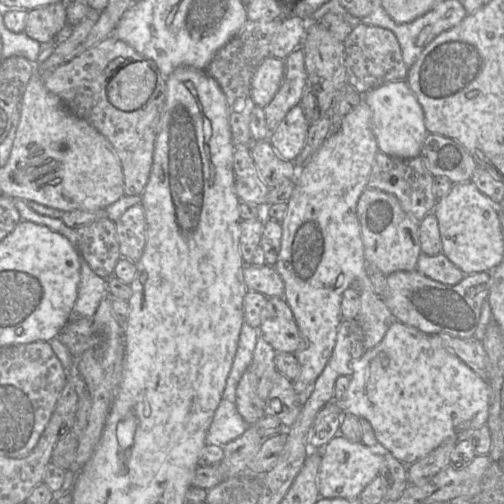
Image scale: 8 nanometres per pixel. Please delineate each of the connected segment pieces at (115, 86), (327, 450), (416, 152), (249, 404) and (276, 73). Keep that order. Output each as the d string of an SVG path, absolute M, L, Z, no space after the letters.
M131 62L121 68L108 82L108 101L117 109L131 112L142 107L156 87L155 72L146 62Z
M341 434L335 435L321 452L318 472L318 490L322 498L357 499L364 488L379 475L383 463L383 452L355 443Z
M406 80L384 83L362 95L371 109L371 128L380 152L400 159L420 156L428 131L424 112Z
M247 368L244 374L241 376L239 383L236 388L236 406L237 410L243 419L250 426L254 425L260 418L262 418L264 413L264 408L266 405L266 400L262 400L257 393L257 379L252 370Z
M273 56L265 58L256 69L250 85L251 99L264 108L278 91L284 75L285 61Z

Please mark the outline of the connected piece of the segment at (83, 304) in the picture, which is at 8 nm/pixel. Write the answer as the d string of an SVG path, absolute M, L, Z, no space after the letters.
M79 256L80 282L73 315L93 318L102 299L108 294L107 279L99 277Z

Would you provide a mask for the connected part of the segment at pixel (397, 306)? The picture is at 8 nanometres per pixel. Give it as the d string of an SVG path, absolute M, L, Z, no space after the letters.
M417 269L397 271L387 276L383 300L394 320L414 327L422 333L471 338L480 320L482 304L489 297L490 285L490 272L465 275L459 283L447 285L422 275Z

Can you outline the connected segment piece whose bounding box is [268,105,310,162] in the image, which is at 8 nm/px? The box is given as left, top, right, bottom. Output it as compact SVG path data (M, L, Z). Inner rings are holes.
M296 105L270 133L268 141L280 157L294 162L303 149L309 126L301 106Z

